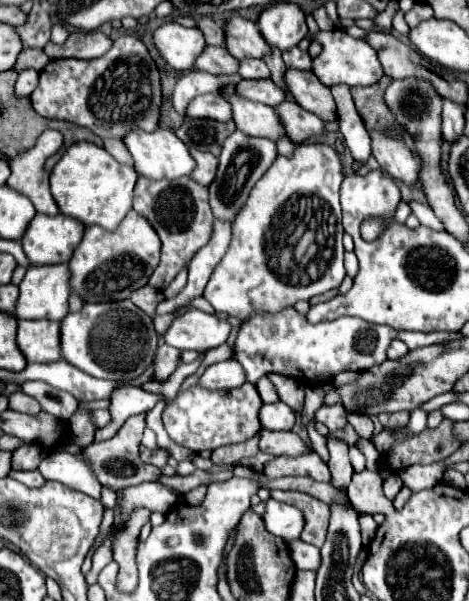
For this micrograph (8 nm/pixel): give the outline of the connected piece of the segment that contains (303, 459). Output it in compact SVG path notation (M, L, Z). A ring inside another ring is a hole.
M313 450L301 456L275 456L265 464L263 474L271 480L281 476L309 476L317 482L329 482L327 464Z

